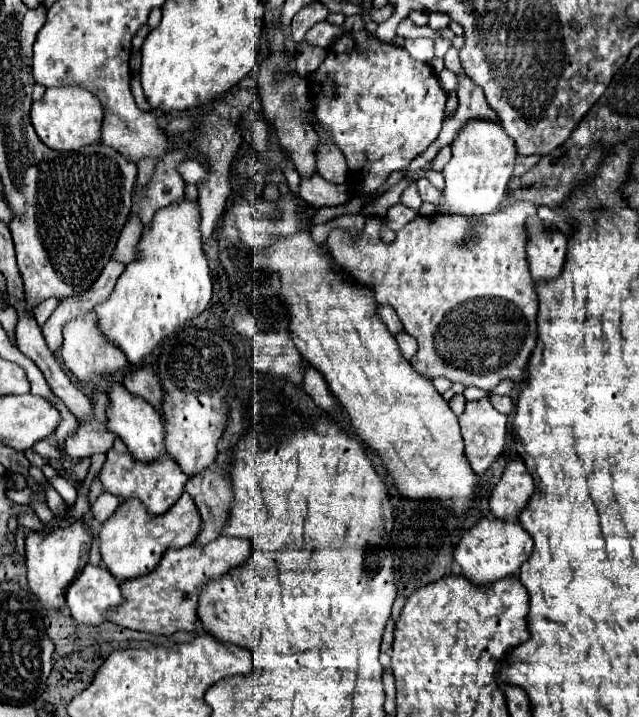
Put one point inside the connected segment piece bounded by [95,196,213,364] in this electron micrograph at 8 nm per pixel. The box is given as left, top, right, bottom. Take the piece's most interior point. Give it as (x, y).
(169, 283)

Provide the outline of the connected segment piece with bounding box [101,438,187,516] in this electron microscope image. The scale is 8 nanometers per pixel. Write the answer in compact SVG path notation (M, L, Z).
M121 438L115 440L113 448L107 452L107 460L101 468L101 482L103 488L115 496L121 496L123 500L127 498L137 498L141 500L147 510L151 514L163 514L167 512L181 496L181 492L185 490L185 482L187 482L187 474L183 474L183 470L179 468L179 464L173 460L173 456L165 454L159 460L151 462L151 464L143 464L139 460L135 460L129 452L127 446Z

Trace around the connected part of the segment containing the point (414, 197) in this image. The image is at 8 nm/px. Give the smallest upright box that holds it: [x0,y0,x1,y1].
[399,184,421,212]

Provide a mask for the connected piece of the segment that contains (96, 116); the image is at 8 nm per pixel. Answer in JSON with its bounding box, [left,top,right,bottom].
[31,86,103,150]

